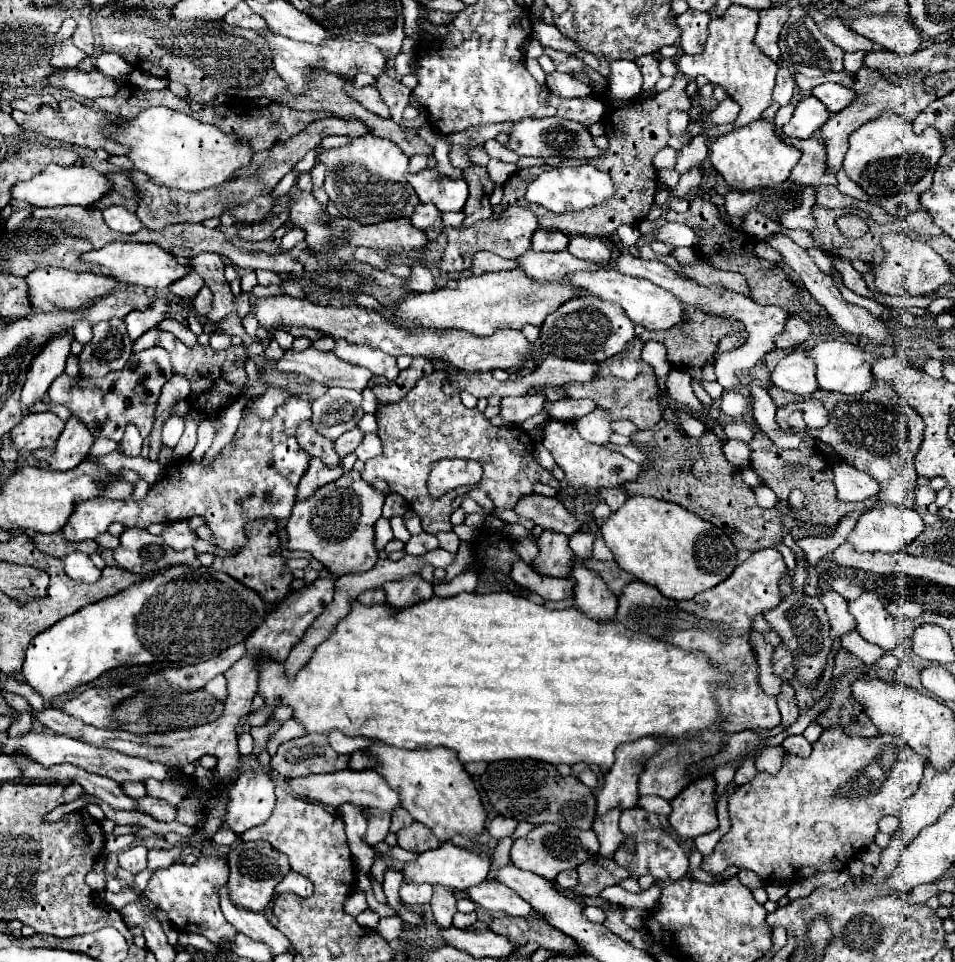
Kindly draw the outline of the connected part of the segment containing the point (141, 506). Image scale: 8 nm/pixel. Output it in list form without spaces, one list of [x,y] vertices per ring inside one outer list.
[[[292,395],[292,399],[276,411],[276,419],[242,419],[234,435],[234,443],[226,445],[216,455],[214,463],[208,465],[208,471],[200,461],[176,459],[176,463],[166,469],[164,479],[152,485],[142,501],[88,499],[84,503],[76,503],[76,511],[72,513],[72,519],[68,519],[68,527],[64,527],[62,535],[68,541],[84,541],[105,533],[114,521],[120,521],[124,527],[146,529],[150,523],[172,523],[202,515],[208,517],[215,546],[228,551],[242,549],[248,541],[244,535],[248,521],[288,519],[294,507],[298,481],[310,461],[310,455],[298,447],[296,431],[300,423],[311,416],[310,401],[306,397]]]

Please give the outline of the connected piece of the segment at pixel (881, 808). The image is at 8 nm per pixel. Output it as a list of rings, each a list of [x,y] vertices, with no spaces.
[[[832,729],[832,731],[824,731],[820,735],[820,739],[814,743],[814,751],[808,759],[800,759],[796,755],[786,755],[784,757],[784,765],[782,769],[774,775],[768,775],[768,773],[758,773],[750,783],[746,785],[740,785],[736,787],[730,795],[728,795],[728,813],[730,813],[730,821],[732,821],[732,827],[730,831],[718,841],[716,849],[714,849],[714,855],[710,855],[706,859],[706,863],[702,863],[704,871],[708,871],[710,875],[716,875],[716,873],[722,873],[726,867],[730,865],[736,865],[738,869],[750,869],[754,871],[764,883],[766,881],[800,881],[800,879],[810,879],[818,873],[824,873],[824,871],[846,871],[848,869],[848,863],[852,859],[856,859],[864,849],[868,849],[868,845],[874,843],[874,835],[878,833],[878,821],[884,817],[884,815],[896,815],[900,811],[900,807],[904,805],[904,801],[908,797],[912,797],[916,793],[916,789],[920,787],[920,781],[922,781],[922,771],[924,771],[926,763],[924,759],[920,759],[910,747],[908,743],[904,743],[902,739],[896,739],[894,735],[878,735],[878,737],[870,737],[870,739],[864,739],[864,737],[854,737],[854,735],[842,735],[840,729]]]

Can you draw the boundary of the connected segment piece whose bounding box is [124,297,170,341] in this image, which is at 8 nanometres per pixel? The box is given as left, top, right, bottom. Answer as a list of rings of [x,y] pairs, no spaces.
[[[164,297],[164,299],[154,299],[154,303],[152,303],[152,307],[148,311],[132,311],[132,313],[128,313],[124,323],[126,323],[126,331],[128,331],[130,339],[136,341],[142,333],[156,327],[162,321],[162,317],[166,315],[168,305],[170,305],[170,299]]]

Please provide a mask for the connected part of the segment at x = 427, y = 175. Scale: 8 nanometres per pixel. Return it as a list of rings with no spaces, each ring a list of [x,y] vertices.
[[[424,169],[416,175],[408,175],[408,183],[414,187],[422,203],[432,203],[440,213],[446,211],[462,211],[468,199],[468,185],[466,181],[452,181],[448,177],[436,177],[436,169]]]

